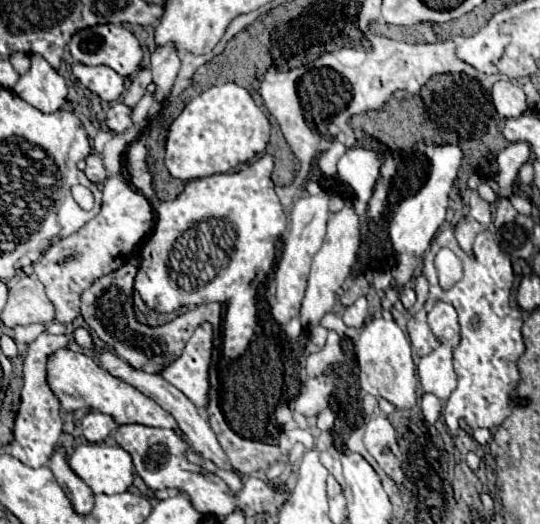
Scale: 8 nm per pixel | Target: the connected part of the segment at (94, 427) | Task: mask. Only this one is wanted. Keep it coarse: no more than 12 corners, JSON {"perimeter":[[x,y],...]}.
{"perimeter":[[89,412],[81,420],[91,444],[103,442],[115,426],[109,416]]}

